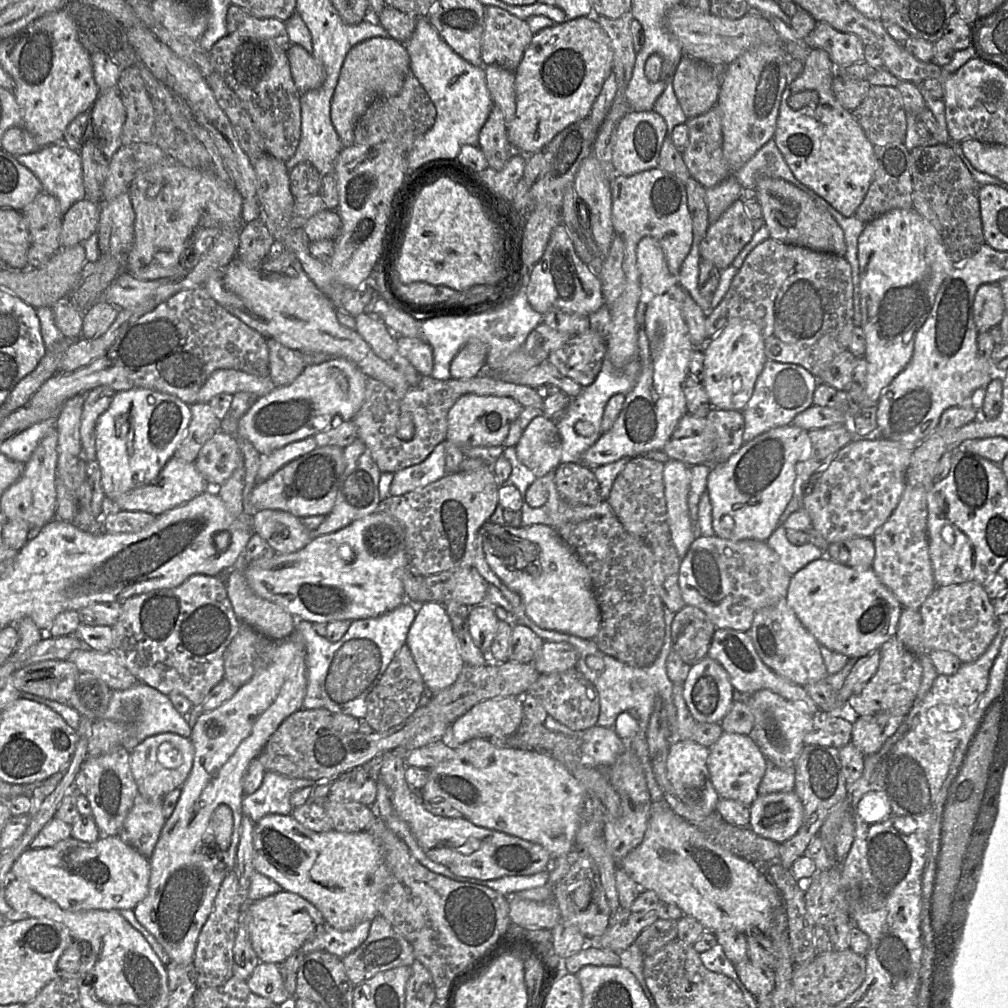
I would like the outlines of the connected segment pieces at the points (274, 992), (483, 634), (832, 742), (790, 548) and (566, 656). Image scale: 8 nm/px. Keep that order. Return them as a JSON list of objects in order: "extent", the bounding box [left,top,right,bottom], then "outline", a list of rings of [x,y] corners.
[{"extent":[246,962,291,1006],"outline":[[[260,962],[246,983],[254,994],[271,1000],[277,1006],[291,1004],[277,964]]]},{"extent":[468,604,498,653],"outline":[[[489,604],[470,607],[468,615],[469,631],[473,642],[484,653],[489,650],[497,632],[498,618]]]},{"extent":[804,710,852,749],"outline":[[[819,710],[812,716],[812,728],[805,735],[804,744],[839,749],[851,742],[851,732],[852,722]]]},{"extent":[766,525,827,575],"outline":[[[778,525],[766,542],[778,555],[780,563],[790,575],[795,574],[811,561],[827,556],[811,543],[807,542],[802,546],[791,544],[786,538],[786,530],[782,525]]]},{"extent":[532,641,578,674],"outline":[[[544,641],[532,664],[539,673],[549,674],[576,668],[578,658],[576,648],[570,643]]]}]

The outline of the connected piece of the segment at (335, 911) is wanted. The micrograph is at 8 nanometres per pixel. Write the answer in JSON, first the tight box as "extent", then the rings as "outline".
{"extent":[253,814,385,930],"outline":[[[270,814],[254,825],[253,846],[256,872],[309,901],[330,926],[350,930],[371,919],[375,907],[379,912],[385,884],[384,853],[368,832],[314,832],[291,815]]]}

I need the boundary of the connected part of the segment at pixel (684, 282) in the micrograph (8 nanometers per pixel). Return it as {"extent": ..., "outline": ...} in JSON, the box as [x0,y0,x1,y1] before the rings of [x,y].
{"extent":[676,239,711,312],"outline":[[[693,239],[691,249],[684,259],[676,278],[682,288],[684,288],[694,302],[701,307],[705,312],[709,312],[711,309],[711,299],[702,297],[698,288],[699,277],[699,245],[700,239]]]}

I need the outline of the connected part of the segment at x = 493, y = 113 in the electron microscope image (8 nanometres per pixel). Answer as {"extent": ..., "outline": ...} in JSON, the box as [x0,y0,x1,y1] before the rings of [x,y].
{"extent":[478,104,513,170],"outline":[[[494,104],[479,133],[478,147],[483,152],[488,166],[496,170],[501,170],[513,155],[507,129],[502,111]]]}

